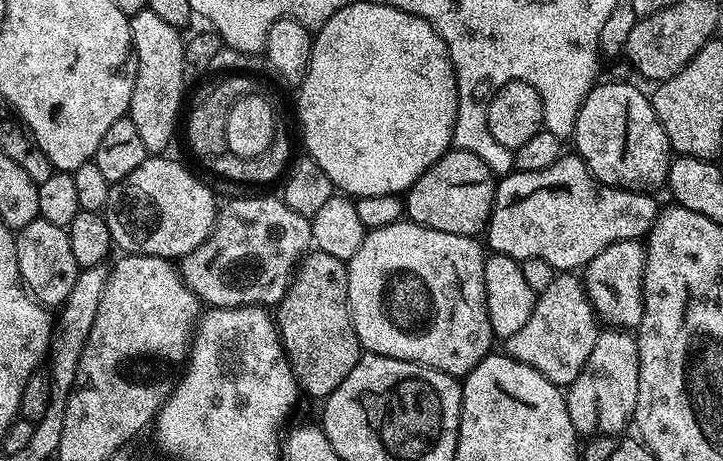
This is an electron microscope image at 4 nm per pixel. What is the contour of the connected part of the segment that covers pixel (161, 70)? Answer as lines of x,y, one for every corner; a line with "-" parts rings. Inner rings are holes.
147,10
131,17
130,23
132,25
134,79
128,116
134,122
134,126
138,126
138,134
141,135
142,142
146,142
148,153
160,154
171,142
172,135
175,132
177,135
178,121
182,116
180,103
184,100
184,80
186,81
184,70
186,40
181,29
169,26
163,18
158,18
158,14

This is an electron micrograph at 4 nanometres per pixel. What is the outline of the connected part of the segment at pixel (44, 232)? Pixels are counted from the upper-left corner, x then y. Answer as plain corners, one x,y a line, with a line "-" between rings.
39,219
30,222
30,226
19,229
15,238
18,270
23,287
33,300
43,304
45,308
59,309
68,300
70,290
74,290
74,282
81,271
78,262
74,262
74,249
70,246
68,230
62,226
54,226
54,222

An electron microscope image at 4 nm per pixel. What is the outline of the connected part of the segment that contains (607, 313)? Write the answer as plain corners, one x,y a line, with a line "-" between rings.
623,240
614,242
602,250
589,264
582,269
582,283
584,293
592,304
592,310
601,321
604,320
612,330
636,330
642,322
642,310
644,309
644,257
646,248
640,240

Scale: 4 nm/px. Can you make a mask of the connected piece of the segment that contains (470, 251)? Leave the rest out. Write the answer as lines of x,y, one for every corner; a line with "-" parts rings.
411,222
382,226
382,230
365,231
362,246
358,246
358,250
346,262
348,266
348,309
352,315
352,325
360,339
361,349
379,356
389,356
399,360
409,360
415,364
424,364
427,368
433,368
457,378
467,376
471,368
478,366
478,362
482,362
485,356
493,351
492,343
494,343
490,314
486,310
486,286
484,285
486,252
482,244
482,249
480,249
479,243
481,244
479,239
470,236
446,234
442,230
434,230
424,224

